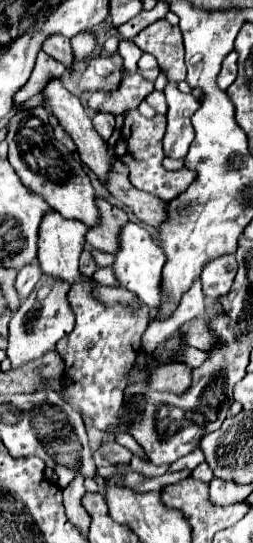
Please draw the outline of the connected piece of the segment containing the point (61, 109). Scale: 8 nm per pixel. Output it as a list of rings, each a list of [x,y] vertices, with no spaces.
[[[49,78],[47,86],[41,90],[41,96],[43,96],[43,106],[47,108],[47,112],[49,112],[51,116],[55,116],[55,118],[59,120],[59,126],[63,126],[63,130],[73,138],[81,162],[83,162],[85,166],[89,166],[89,168],[99,176],[99,180],[103,182],[103,176],[105,176],[107,170],[111,168],[113,160],[107,156],[107,144],[105,144],[105,142],[99,138],[99,134],[95,132],[95,128],[93,128],[93,124],[91,124],[91,118],[89,118],[89,114],[85,112],[85,108],[83,108],[83,104],[79,102],[79,98],[77,98],[75,94],[71,94],[71,92],[63,86],[61,78]]]

